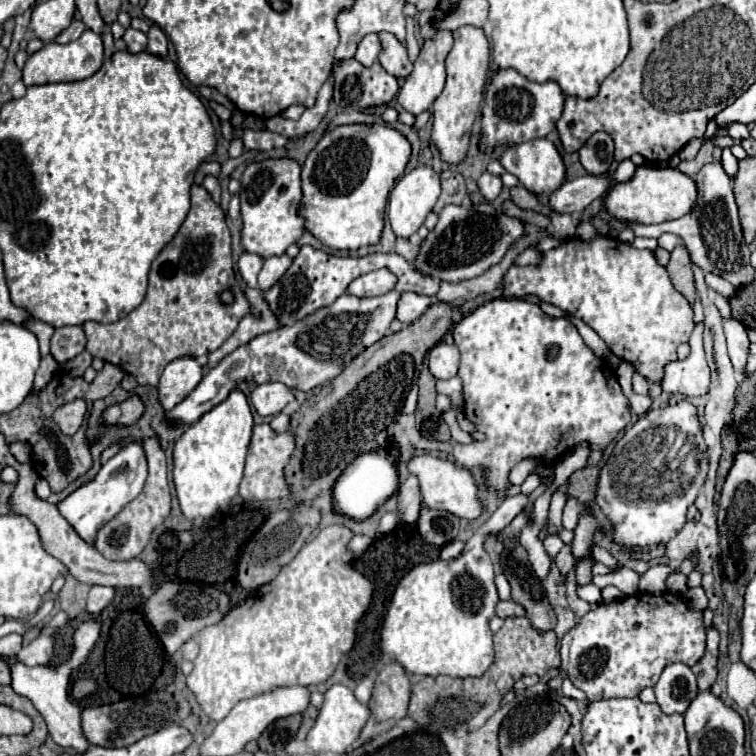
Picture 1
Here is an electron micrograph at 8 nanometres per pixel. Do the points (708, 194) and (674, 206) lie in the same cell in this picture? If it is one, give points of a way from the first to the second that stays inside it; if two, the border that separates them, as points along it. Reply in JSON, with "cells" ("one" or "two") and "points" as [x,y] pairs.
{"cells":"two","points":[[624,222],[650,225],[680,219],[683,215],[687,215],[695,206],[698,197],[697,184],[694,178]]}

